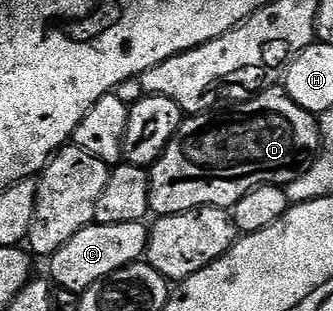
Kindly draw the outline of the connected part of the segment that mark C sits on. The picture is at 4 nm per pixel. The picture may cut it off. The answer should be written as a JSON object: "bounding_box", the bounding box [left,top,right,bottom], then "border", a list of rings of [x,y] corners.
{"bounding_box":[48,220,149,294],"border":[[[140,220],[118,224],[94,222],[79,230],[79,234],[75,234],[75,238],[67,242],[67,246],[48,257],[48,275],[58,289],[80,294],[95,286],[95,282],[123,270],[128,264],[138,263],[146,255],[148,247],[149,228]]]}

